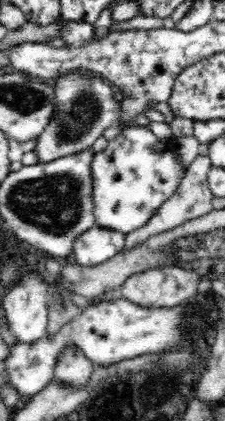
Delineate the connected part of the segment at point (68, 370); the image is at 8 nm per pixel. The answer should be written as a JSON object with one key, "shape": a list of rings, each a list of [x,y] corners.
{"shape":[[[70,343],[57,355],[53,377],[66,384],[81,386],[88,381],[92,368],[93,363],[86,354],[76,344]]]}

